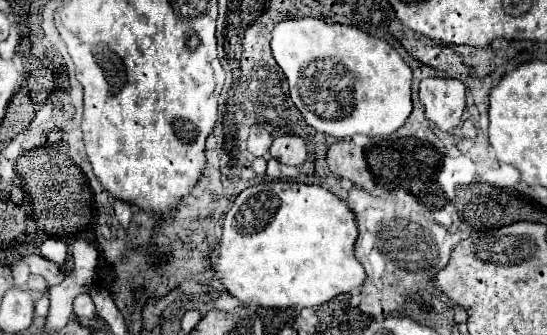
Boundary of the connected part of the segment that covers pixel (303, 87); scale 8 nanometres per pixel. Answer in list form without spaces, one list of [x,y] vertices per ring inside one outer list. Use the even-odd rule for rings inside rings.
[[[316,18],[284,20],[276,24],[276,28],[272,30],[270,48],[272,48],[274,60],[278,62],[278,66],[288,78],[288,86],[292,94],[290,102],[294,102],[296,110],[302,110],[304,124],[310,124],[314,130],[322,134],[330,134],[336,138],[346,138],[354,134],[386,136],[396,132],[412,112],[412,102],[410,102],[412,68],[402,60],[402,56],[388,42],[368,36],[366,32],[360,32],[354,26],[326,24]],[[336,58],[338,58],[338,74],[335,72]],[[316,64],[317,70],[322,70],[322,74],[318,72],[318,76],[314,74]]]

